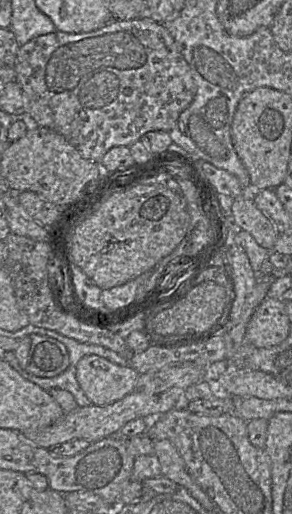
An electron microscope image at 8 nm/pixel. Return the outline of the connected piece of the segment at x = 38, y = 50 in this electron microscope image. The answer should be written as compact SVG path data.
M113 19L104 27L85 33L65 33L54 31L33 38L20 46L16 58L16 82L21 86L26 98L26 113L39 127L45 127L62 135L87 160L100 163L102 157L114 146L129 147L149 131L163 130L169 132L175 126L179 115L191 104L195 97L196 85L189 65L180 53L175 40L165 27L150 19L134 20Z

